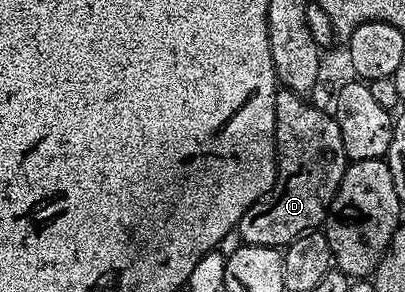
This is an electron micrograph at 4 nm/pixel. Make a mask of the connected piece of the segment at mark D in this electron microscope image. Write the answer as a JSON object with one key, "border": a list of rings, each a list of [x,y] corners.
{"border":[[[278,89],[275,100],[275,161],[277,164],[277,179],[272,188],[260,198],[239,220],[236,233],[241,234],[240,241],[246,246],[275,246],[284,248],[295,241],[300,234],[307,234],[316,230],[325,221],[337,194],[339,184],[345,175],[347,159],[343,148],[343,136],[339,132],[339,124],[332,113],[324,114],[317,106],[312,106],[309,100],[294,90]]]}

